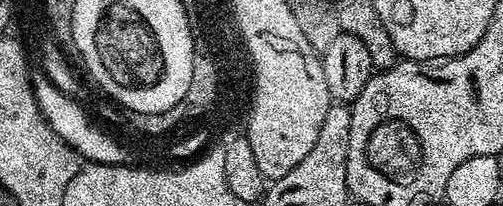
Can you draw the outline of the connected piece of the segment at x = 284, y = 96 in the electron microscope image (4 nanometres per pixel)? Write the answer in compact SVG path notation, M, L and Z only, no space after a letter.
M299 25L293 26L293 30L271 30L271 34L263 34L261 38L245 36L247 43L251 45L251 54L254 55L257 64L254 74L254 88L257 89L258 102L256 103L255 118L251 122L251 139L253 156L257 156L257 164L263 167L263 177L267 180L284 178L317 144L317 136L321 133L321 124L325 124L325 116L333 105L333 99L329 88L325 84L325 72L320 51L305 40L305 32L301 32Z

